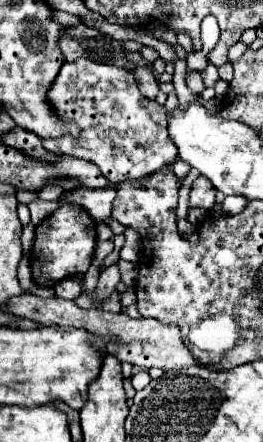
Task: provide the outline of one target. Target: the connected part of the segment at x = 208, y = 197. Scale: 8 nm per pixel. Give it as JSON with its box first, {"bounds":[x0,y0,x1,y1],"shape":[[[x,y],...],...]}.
{"bounds":[189,175,217,209],"shape":[[[203,175],[193,183],[193,187],[191,187],[191,203],[189,203],[189,207],[201,207],[201,209],[211,209],[213,207],[213,203],[215,203],[215,195],[217,195],[217,191],[213,189],[213,185],[211,185],[211,181],[207,181]]]}

